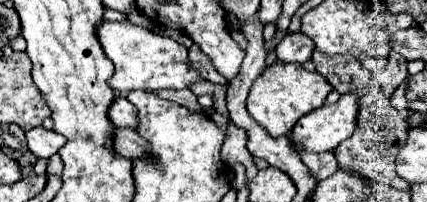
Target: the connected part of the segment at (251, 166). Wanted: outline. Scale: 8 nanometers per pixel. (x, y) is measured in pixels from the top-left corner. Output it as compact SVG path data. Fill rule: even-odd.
M229 128L224 143L221 147L221 159L225 164L243 164L247 168L247 178L251 180L259 168L255 166L253 154L246 149L247 134L241 128Z

